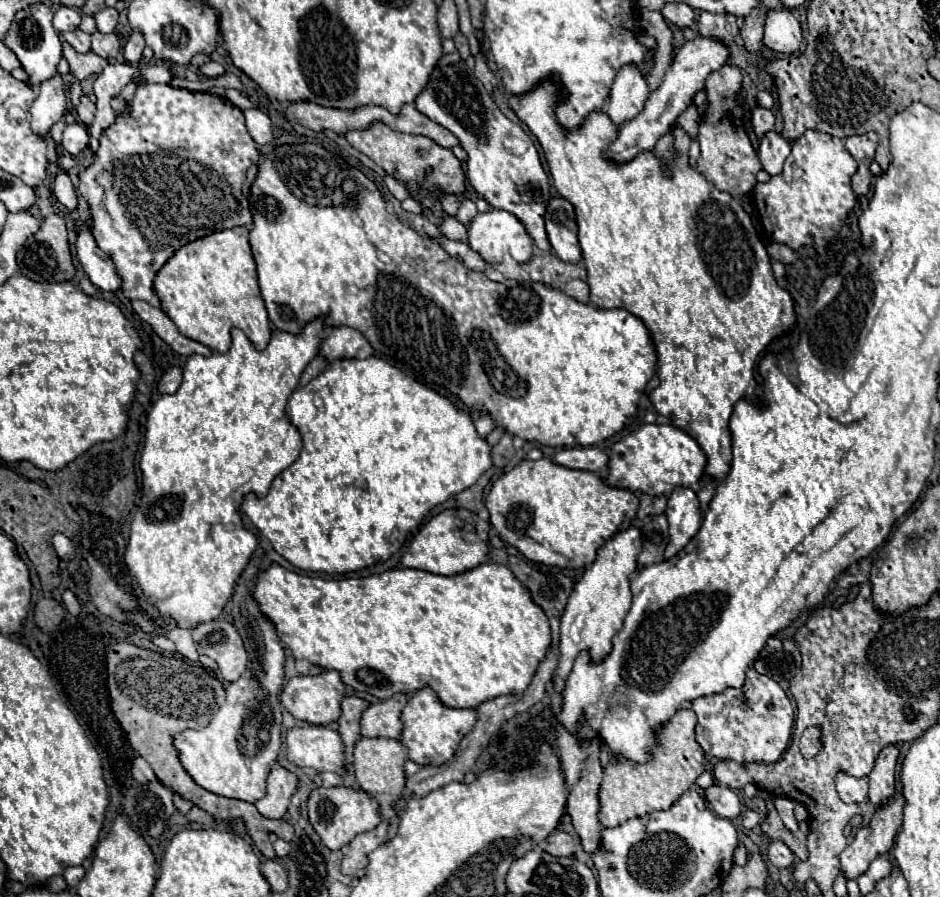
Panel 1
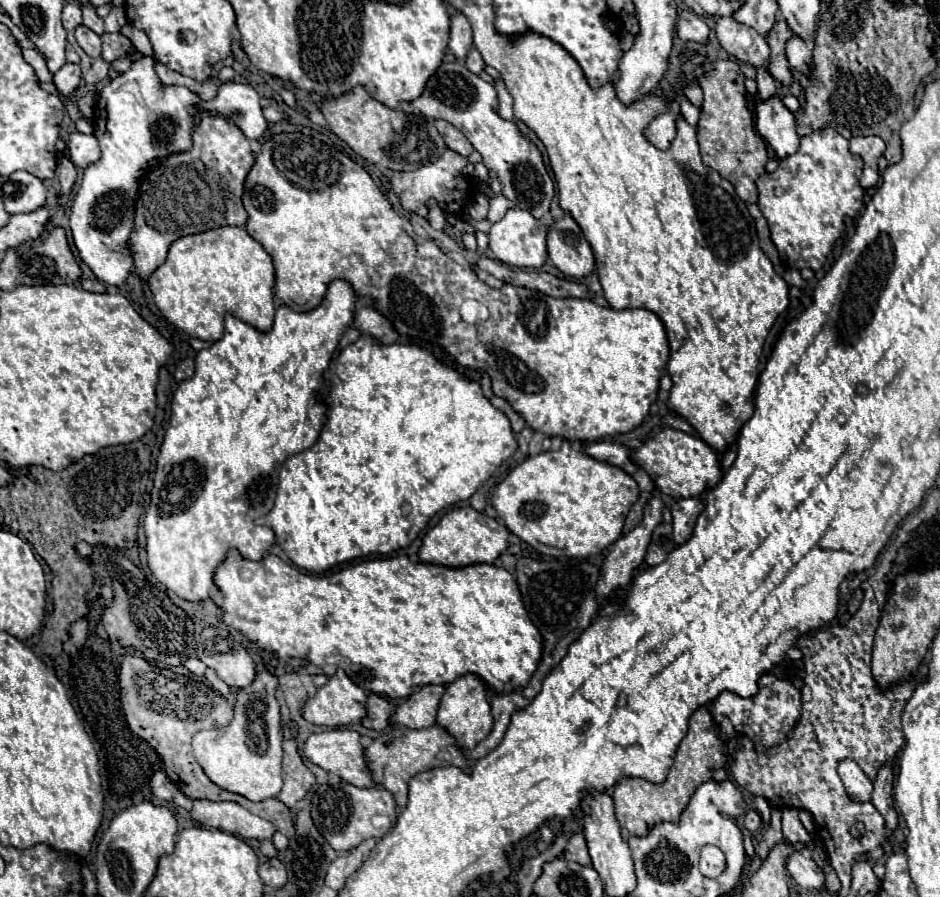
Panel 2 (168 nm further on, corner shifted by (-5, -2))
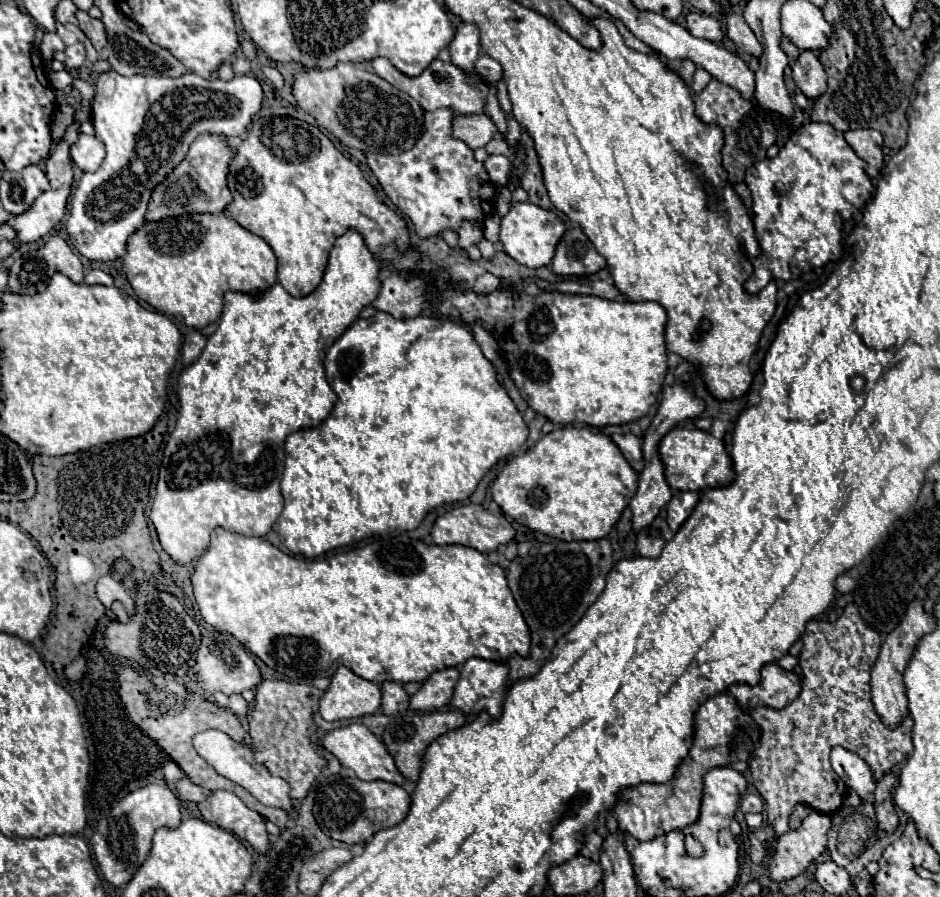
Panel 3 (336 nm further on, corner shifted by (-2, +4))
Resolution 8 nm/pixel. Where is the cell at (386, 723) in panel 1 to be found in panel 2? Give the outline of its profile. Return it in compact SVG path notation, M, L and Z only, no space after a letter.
M422 686L418 692L410 694L406 700L402 700L394 714L390 716L390 724L406 726L410 730L424 730L434 726L436 722L436 710L440 696L444 694L444 686Z

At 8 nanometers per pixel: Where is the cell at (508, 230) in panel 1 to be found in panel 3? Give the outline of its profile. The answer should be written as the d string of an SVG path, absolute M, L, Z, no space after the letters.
M519 202L515 204L507 216L501 220L501 244L503 250L515 258L519 264L529 266L529 268L541 268L547 266L555 254L555 248L559 240L563 238L567 226L565 222L551 210L545 210L533 202Z

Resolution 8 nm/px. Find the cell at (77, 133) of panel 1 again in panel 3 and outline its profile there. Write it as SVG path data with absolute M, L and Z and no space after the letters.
M81 134L71 148L71 158L83 172L95 172L95 168L99 168L99 164L103 162L103 156L105 156L103 142L97 140L95 136Z

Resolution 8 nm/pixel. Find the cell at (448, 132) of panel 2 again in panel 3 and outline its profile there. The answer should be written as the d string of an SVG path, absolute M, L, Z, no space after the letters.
M489 114L483 116L455 116L453 124L453 136L463 140L467 146L481 148L485 146L491 138L495 138L497 126L491 120Z

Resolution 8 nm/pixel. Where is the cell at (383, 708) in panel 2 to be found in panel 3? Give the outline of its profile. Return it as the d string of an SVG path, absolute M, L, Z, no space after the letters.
M383 682L383 702L381 712L391 716L409 708L409 694L397 682Z

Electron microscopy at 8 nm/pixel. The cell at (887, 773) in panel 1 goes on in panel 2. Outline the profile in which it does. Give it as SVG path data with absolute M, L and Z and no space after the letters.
M886 764L878 770L878 776L874 780L874 794L872 794L872 804L876 810L884 816L886 828L894 830L898 826L898 814L894 810L894 796L892 796L892 784L894 784L894 774L892 768Z

